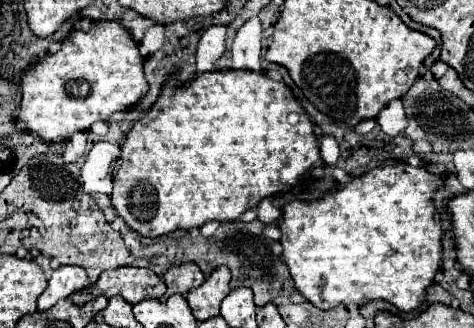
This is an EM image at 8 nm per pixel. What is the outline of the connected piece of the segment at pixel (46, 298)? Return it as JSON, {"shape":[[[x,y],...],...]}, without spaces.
{"shape":[[[74,264],[60,266],[60,268],[56,268],[52,272],[46,290],[40,294],[40,298],[38,298],[38,310],[40,312],[42,310],[48,310],[58,300],[68,298],[70,294],[74,294],[76,290],[82,290],[86,286],[90,286],[90,280],[88,280],[84,268],[74,266]]]}

